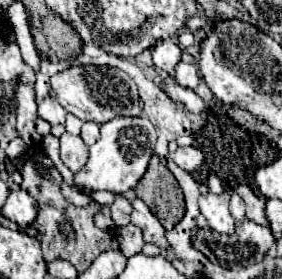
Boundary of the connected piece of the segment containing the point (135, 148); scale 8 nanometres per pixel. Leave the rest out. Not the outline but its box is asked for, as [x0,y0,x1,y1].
[73,116,155,194]

